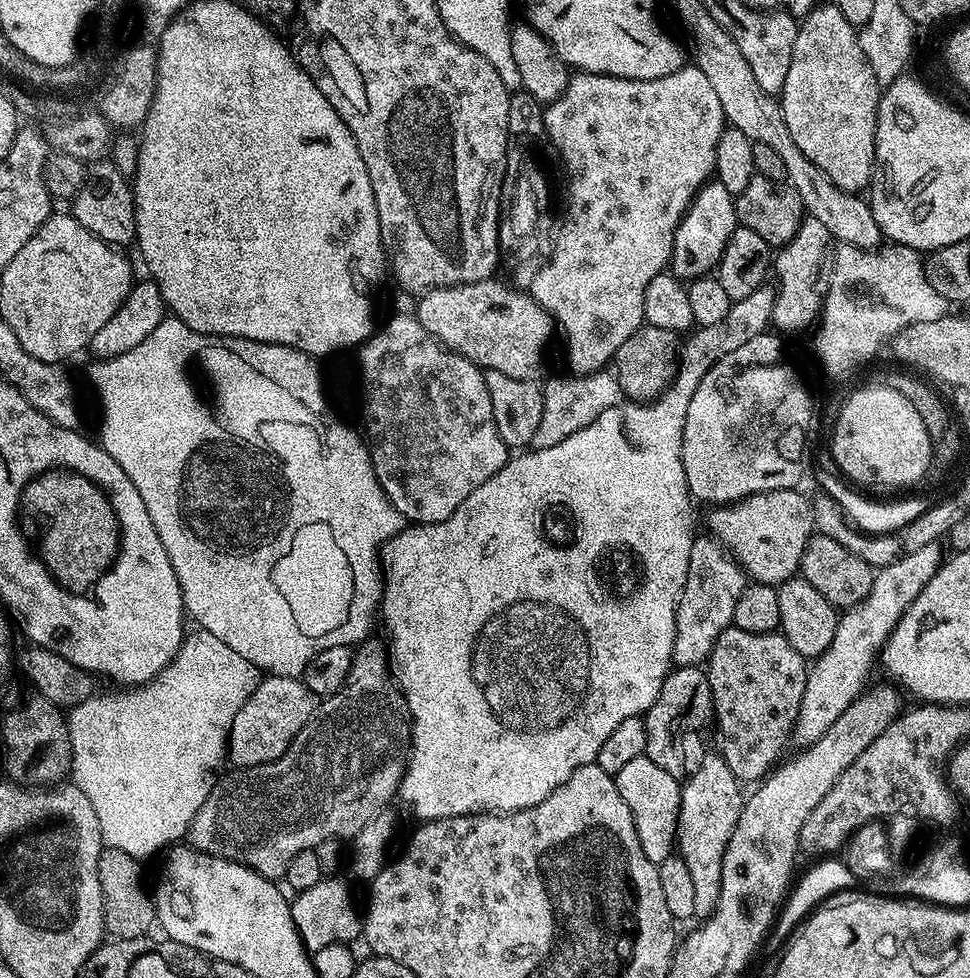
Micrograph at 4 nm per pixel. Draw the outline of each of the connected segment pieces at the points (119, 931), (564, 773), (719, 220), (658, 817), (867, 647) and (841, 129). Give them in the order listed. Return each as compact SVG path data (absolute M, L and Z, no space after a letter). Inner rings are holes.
M105 847L98 858L98 882L104 899L104 926L112 938L129 940L148 936L157 923L156 905L151 891L144 889L144 872L141 861L135 860L126 850Z
M768 282L764 283L758 290L754 290L754 294L750 294L741 300L733 300L730 306L730 314L726 314L726 318L722 322L715 326L697 327L695 330L687 333L686 339L688 341L685 344L683 341L678 348L676 375L672 377L672 382L665 388L664 393L657 396L655 400L651 402L621 402L603 411L594 422L590 422L588 426L582 430L578 430L577 433L570 434L568 438L558 442L557 445L546 446L545 449L528 450L523 454L513 455L508 463L502 466L502 470L498 470L498 474L494 474L494 478L482 482L482 486L478 486L478 490L474 490L470 494L470 498L466 498L466 502L462 502L462 506L458 506L458 510L454 510L454 514L450 514L448 520L443 520L437 524L412 524L411 526L405 526L393 540L388 541L382 562L382 599L378 612L382 620L384 616L384 628L388 631L386 651L390 661L390 676L400 695L404 697L406 712L410 717L410 751L406 757L404 776L400 779L398 800L412 807L413 814L418 818L417 821L427 822L430 820L445 820L446 818L454 818L455 816L476 816L479 812L503 814L506 812L517 812L523 808L534 806L538 802L542 802L542 798L546 798L546 794L550 794L555 788L562 786L562 782L566 782L566 778L570 778L570 774L574 774L574 770L578 770L578 766L595 764L596 755L602 746L602 742L606 742L607 736L625 718L643 716L645 712L650 710L650 706L654 706L654 698L658 698L658 690L662 690L662 682L667 678L670 669L673 667L672 651L674 650L674 638L676 637L676 611L678 610L678 602L682 598L682 590L686 586L686 578L688 577L690 546L695 542L698 535L696 520L692 517L694 497L688 491L686 470L682 466L682 434L686 426L686 410L690 406L690 398L694 398L694 390L698 390L698 382L702 382L702 378L706 378L708 371L717 362L722 358L726 358L726 354L731 354L733 350L739 350L744 343L751 342L753 338L758 338L758 334L769 331L772 324L775 301L776 288Z
M718 182L703 184L676 227L670 261L671 275L681 282L691 282L699 276L715 273L722 250L726 250L726 242L730 242L730 234L734 234L737 226L736 201L730 190Z
M646 755L632 759L623 770L618 770L616 785L618 794L622 794L622 802L630 806L630 814L634 818L634 830L638 830L638 842L642 846L642 854L650 858L650 862L661 864L676 852L676 831L678 830L678 814L680 813L681 781L676 781L675 771L658 766Z
M935 543L921 546L913 552L904 552L899 560L879 569L869 593L837 619L834 642L830 642L827 650L815 657L808 669L802 706L791 734L791 739L795 742L797 740L800 748L809 748L814 742L818 742L818 738L822 738L822 734L826 734L826 730L834 726L838 714L842 714L842 710L846 710L846 706L850 706L850 702L854 702L865 691L869 683L868 675L871 674L872 667L877 667L878 657L884 651L884 643L890 638L894 626L912 605L914 598L922 594L926 582L930 582L930 578L934 578L934 574L940 569L940 547L939 543Z
M831 2L817 3L816 7L811 8L807 16L799 21L794 38L794 55L790 57L790 70L786 74L786 86L780 91L778 99L782 114L786 118L786 127L790 129L790 138L794 138L798 150L802 150L802 154L806 154L806 158L810 158L810 162L814 162L814 166L818 166L818 170L827 174L834 186L853 194L863 193L872 183L872 173L876 167L876 123L878 122L881 95L882 85L877 82L874 70L870 70L870 62L866 58L866 54L862 54L857 25L849 22L842 14L842 10L838 10L838 6L834 6Z

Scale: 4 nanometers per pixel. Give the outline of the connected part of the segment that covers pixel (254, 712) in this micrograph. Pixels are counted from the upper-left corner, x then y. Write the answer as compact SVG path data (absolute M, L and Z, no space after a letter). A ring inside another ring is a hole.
M265 675L254 694L242 702L242 710L234 714L228 735L227 759L233 760L237 769L253 768L278 759L316 715L317 707L318 698L307 688L303 679Z

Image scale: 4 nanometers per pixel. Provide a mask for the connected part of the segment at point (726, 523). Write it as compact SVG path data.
M796 488L770 490L748 496L729 505L717 505L709 512L707 528L732 553L733 559L755 583L779 586L792 579L800 571L800 559L814 535L814 514L812 500L804 497Z

